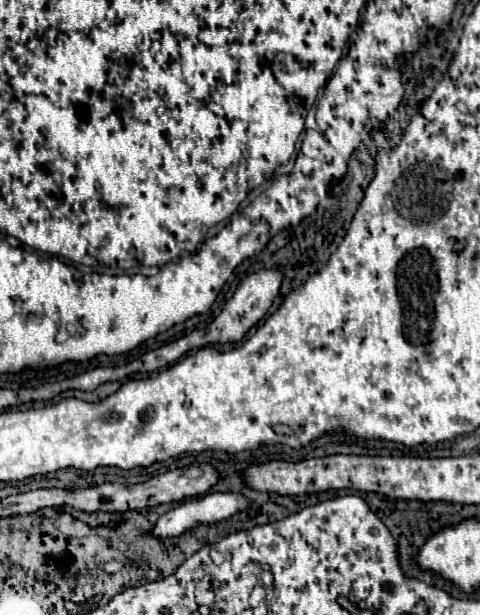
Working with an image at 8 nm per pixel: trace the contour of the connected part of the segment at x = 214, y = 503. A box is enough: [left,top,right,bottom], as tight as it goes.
[153,493,249,539]

